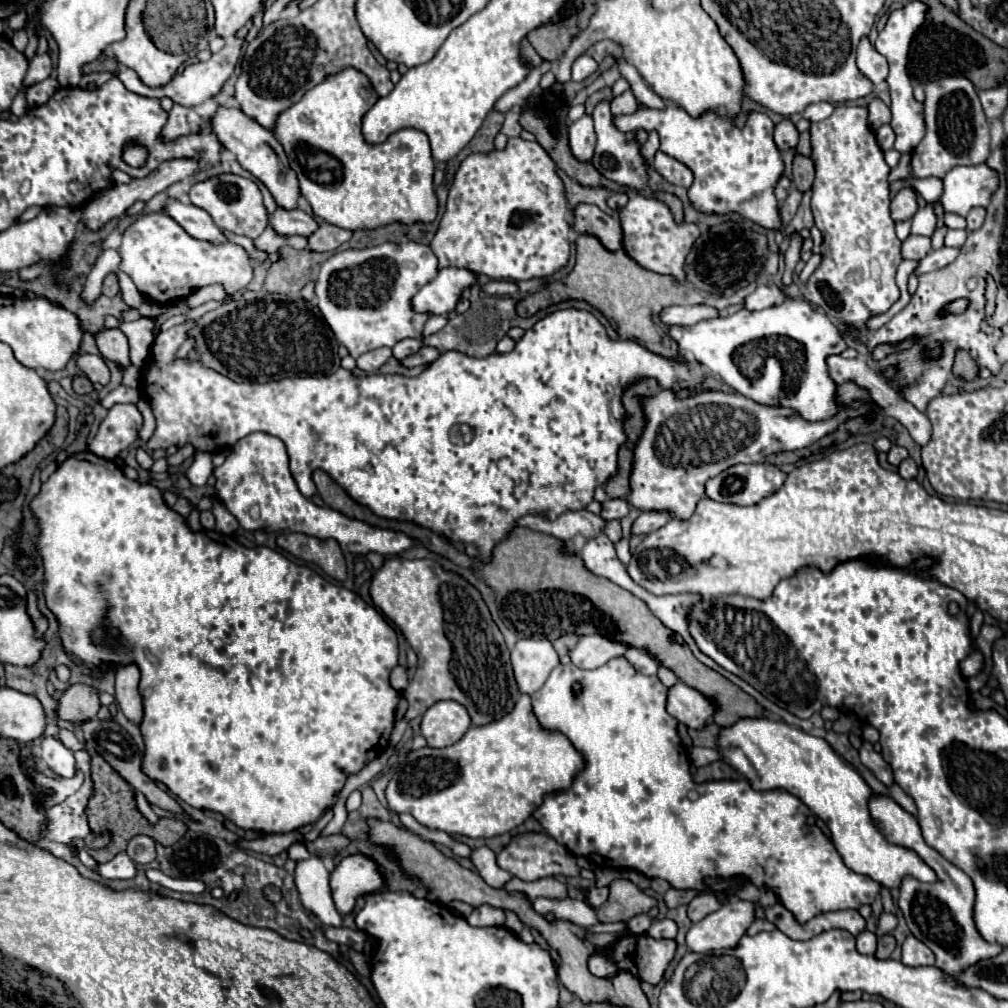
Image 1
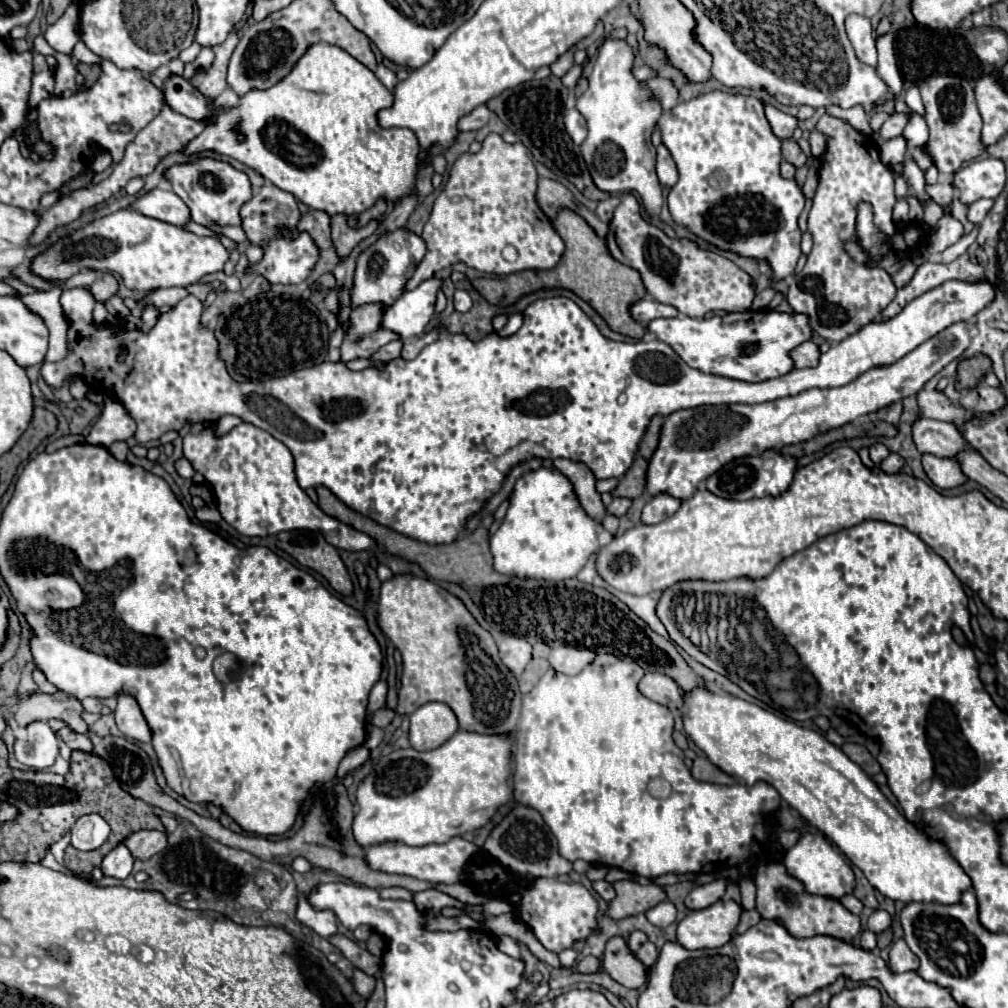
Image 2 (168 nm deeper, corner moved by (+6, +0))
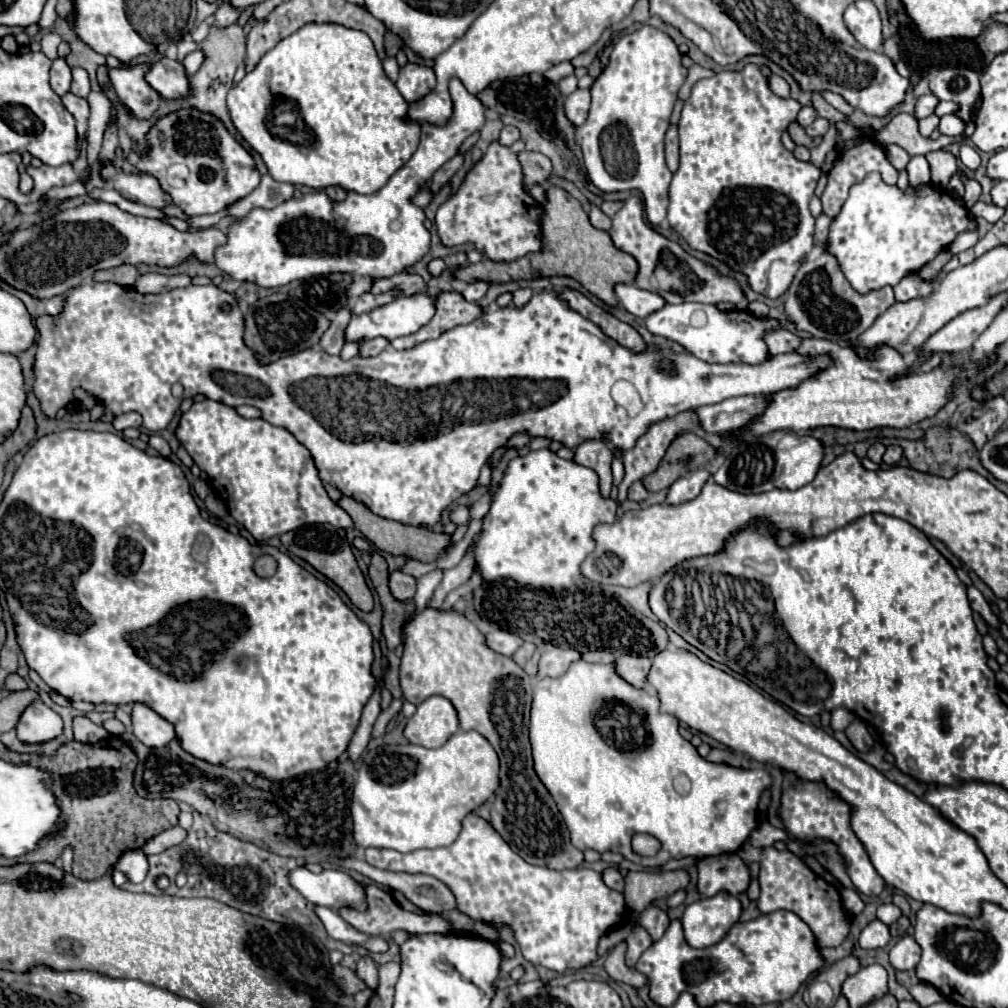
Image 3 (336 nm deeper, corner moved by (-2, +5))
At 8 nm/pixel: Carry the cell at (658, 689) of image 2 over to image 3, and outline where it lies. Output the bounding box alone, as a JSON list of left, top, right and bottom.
[617,656,651,688]

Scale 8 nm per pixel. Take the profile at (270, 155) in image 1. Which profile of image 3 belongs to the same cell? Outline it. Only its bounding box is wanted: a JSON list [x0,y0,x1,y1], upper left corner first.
[147,58,193,100]

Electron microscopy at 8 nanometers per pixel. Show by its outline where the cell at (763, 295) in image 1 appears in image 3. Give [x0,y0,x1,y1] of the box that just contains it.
[609,196,749,310]

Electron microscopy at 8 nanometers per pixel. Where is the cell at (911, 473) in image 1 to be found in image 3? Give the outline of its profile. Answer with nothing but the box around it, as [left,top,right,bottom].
[883,446,903,466]

